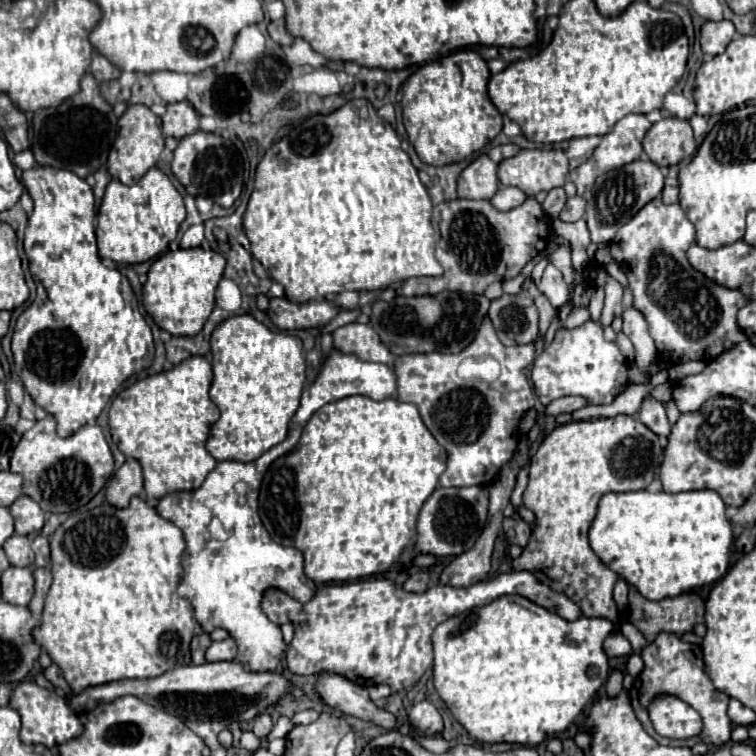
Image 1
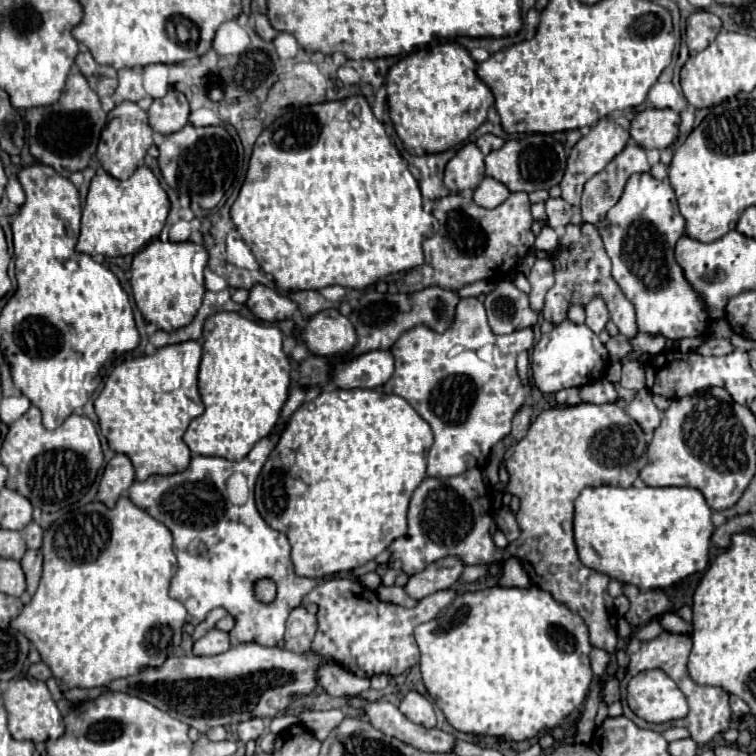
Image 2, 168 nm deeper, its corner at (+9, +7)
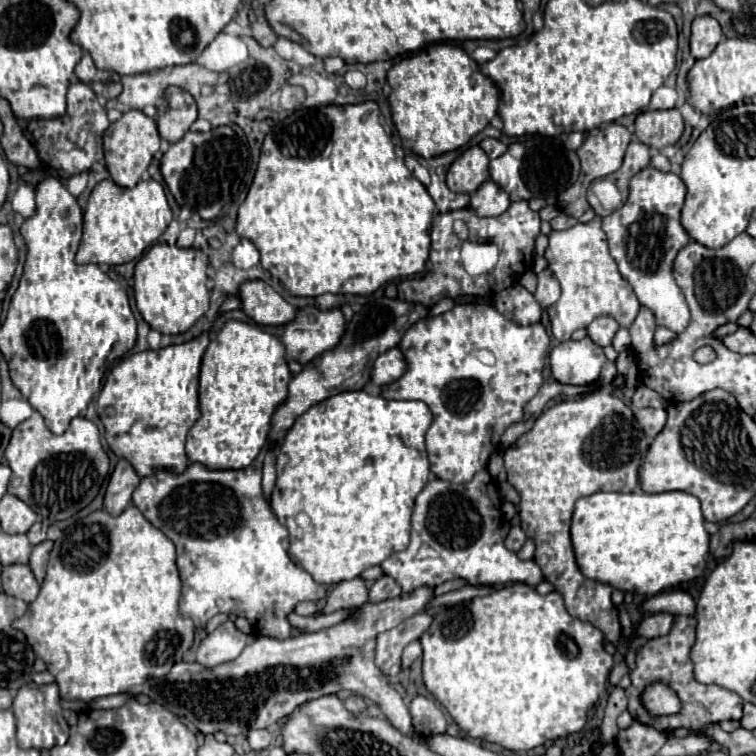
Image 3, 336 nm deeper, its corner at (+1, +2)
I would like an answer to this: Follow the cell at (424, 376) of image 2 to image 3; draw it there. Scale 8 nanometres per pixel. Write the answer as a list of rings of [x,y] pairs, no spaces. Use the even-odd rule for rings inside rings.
[[[469,303],[455,305],[443,315],[421,319],[419,323],[409,327],[409,331],[405,331],[399,349],[407,359],[407,371],[401,379],[383,385],[381,395],[385,399],[417,399],[427,403],[433,413],[433,427],[429,427],[425,437],[431,471],[443,481],[467,483],[477,471],[487,467],[489,455],[497,449],[503,431],[511,423],[523,419],[525,403],[531,401],[539,391],[543,383],[541,371],[549,353],[549,335],[541,323],[517,325],[511,319],[505,319],[491,305]],[[477,349],[491,351],[495,363],[485,365],[479,359],[467,359],[471,351]]]

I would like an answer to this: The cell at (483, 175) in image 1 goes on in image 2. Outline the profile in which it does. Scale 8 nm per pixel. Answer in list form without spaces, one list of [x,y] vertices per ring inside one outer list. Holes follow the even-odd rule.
[[[471,142],[465,144],[447,164],[445,168],[445,186],[451,192],[475,190],[481,180],[485,178],[485,164],[483,164],[481,150]]]

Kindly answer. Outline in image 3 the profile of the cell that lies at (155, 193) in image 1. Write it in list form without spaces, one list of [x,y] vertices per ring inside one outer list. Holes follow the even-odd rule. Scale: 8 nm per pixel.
[[[111,179],[97,183],[83,211],[83,237],[75,255],[75,263],[121,265],[137,259],[167,229],[173,215],[161,183],[147,179],[133,189],[115,185]]]

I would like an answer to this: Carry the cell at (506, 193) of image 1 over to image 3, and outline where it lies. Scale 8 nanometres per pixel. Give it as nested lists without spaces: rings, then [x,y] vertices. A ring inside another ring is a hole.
[[[485,181],[469,201],[469,207],[479,215],[479,217],[497,217],[501,215],[507,207],[511,205],[509,195],[501,191],[493,181]]]

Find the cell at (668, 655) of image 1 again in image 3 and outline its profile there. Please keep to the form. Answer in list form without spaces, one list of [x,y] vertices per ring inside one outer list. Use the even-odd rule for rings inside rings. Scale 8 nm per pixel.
[[[675,615],[673,627],[667,635],[649,639],[639,649],[639,653],[635,657],[635,669],[631,671],[633,685],[629,687],[629,713],[633,715],[635,721],[639,721],[643,725],[653,725],[657,731],[669,733],[679,727],[701,731],[701,729],[705,729],[705,725],[713,725],[713,723],[721,723],[721,721],[737,721],[743,717],[743,699],[737,693],[727,691],[717,685],[703,685],[703,683],[695,681],[693,663],[689,659],[691,645],[695,643],[695,625],[697,625],[695,617]],[[655,681],[663,681],[675,689],[675,693],[681,699],[679,713],[665,715],[665,717],[651,717],[651,713],[647,713],[645,709],[637,709],[637,695],[645,689],[645,683],[655,683]]]

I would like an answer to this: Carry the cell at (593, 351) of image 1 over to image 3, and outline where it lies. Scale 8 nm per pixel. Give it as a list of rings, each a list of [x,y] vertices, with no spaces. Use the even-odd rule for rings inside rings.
[[[589,337],[581,341],[563,341],[551,355],[551,373],[559,383],[565,385],[591,385],[597,381],[605,359],[601,347]]]

